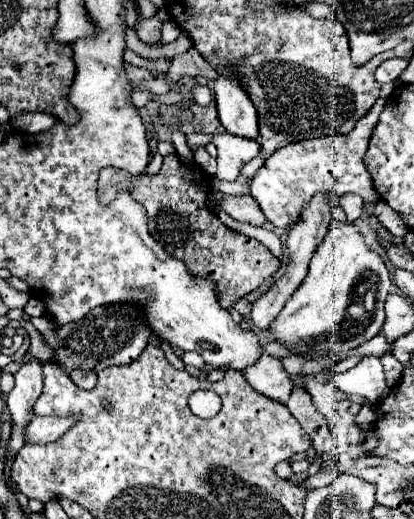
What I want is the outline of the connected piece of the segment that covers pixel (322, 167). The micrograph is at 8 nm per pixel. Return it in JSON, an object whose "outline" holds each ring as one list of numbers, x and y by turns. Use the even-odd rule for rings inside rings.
{"outline":[[380,97,348,135,328,135,328,137,290,143,266,159,264,167,260,167,258,173,254,175,250,189,252,189,252,197,260,203,260,209,274,227,286,229,294,225,302,207,316,191,334,193,334,195,356,193,368,203,368,209,372,211,380,195,372,187,372,177,366,171,362,157,368,149,372,129,376,127,384,105,386,99]]}

